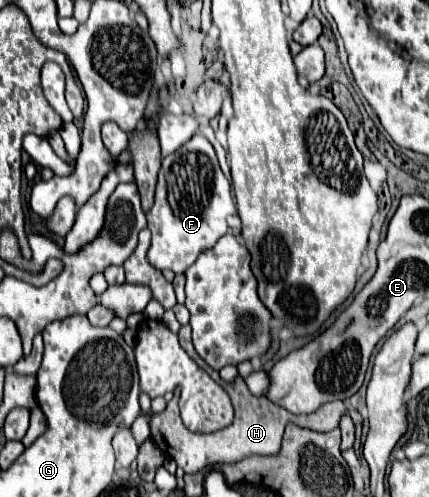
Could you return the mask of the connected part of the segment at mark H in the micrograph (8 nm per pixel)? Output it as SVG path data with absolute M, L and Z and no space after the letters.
M183 325L179 329L179 343L185 349L188 355L204 369L211 378L225 387L225 391L231 395L233 407L235 407L235 419L229 427L215 431L215 433L191 433L185 425L179 414L179 396L180 390L174 391L174 397L167 403L167 409L163 413L155 413L149 417L149 427L151 427L151 437L155 443L159 443L159 449L165 451L169 457L173 457L177 461L177 465L185 471L185 473L197 473L201 469L205 469L207 465L217 465L217 463L239 463L241 459L249 457L249 455L277 455L281 451L281 439L283 439L283 431L285 425L291 421L299 427L311 429L311 431L333 431L339 427L341 417L345 415L347 407L343 401L333 401L325 407L321 407L321 411L315 411L313 415L293 415L289 411L285 411L283 407L277 407L275 403L269 403L265 397L255 397L251 395L251 391L247 389L245 381L241 377L237 377L235 381L224 381L220 378L219 372L209 367L193 349L191 343L191 327Z

